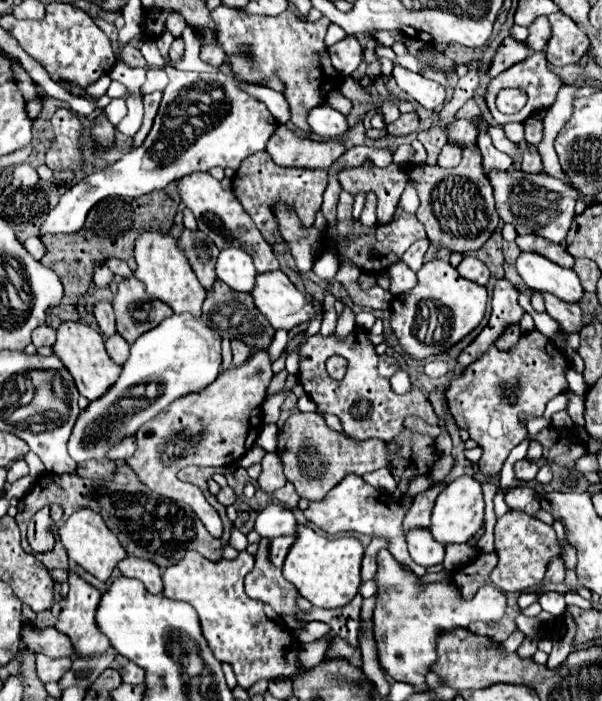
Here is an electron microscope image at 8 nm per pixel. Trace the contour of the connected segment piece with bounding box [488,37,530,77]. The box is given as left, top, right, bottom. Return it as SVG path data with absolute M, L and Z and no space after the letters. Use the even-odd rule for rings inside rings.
M506 37L500 43L496 55L492 57L492 63L490 63L490 69L488 69L488 77L496 77L502 71L506 71L508 67L512 67L514 63L524 61L528 57L528 53L530 51L528 51L528 47L524 47L524 43L512 39L512 37Z

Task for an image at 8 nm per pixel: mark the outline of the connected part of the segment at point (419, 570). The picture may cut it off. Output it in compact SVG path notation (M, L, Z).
M348 475L344 481L336 485L336 489L328 491L328 495L322 501L314 501L304 511L306 519L312 521L316 527L326 531L328 535L338 535L346 531L362 533L362 535L388 535L389 551L401 564L407 565L416 575L423 576L426 568L416 564L410 557L404 533L402 533L402 519L404 511L400 511L400 503L392 499L386 491L374 489L368 485L362 477Z

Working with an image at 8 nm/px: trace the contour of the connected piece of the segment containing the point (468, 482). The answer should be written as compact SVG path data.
M460 477L454 483L450 483L436 499L434 511L432 511L432 537L442 543L466 543L476 535L476 531L482 527L482 517L484 517L484 499L482 499L482 485L474 477Z

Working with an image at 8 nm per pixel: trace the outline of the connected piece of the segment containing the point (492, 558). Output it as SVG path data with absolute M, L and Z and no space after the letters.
M496 553L480 555L472 565L466 565L464 569L460 569L456 573L456 587L460 589L464 599L472 599L480 585L488 585L490 583L490 573L496 567L496 559L498 559Z

